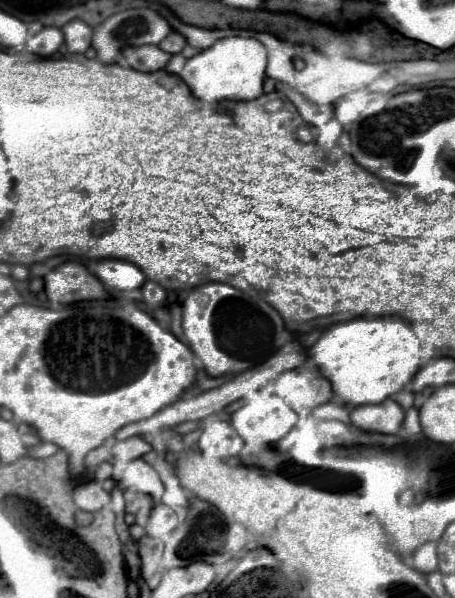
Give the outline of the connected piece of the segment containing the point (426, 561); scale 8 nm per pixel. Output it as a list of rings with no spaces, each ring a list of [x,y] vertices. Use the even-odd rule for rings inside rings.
[[[425,543],[411,555],[411,565],[419,573],[437,571],[437,543]]]

